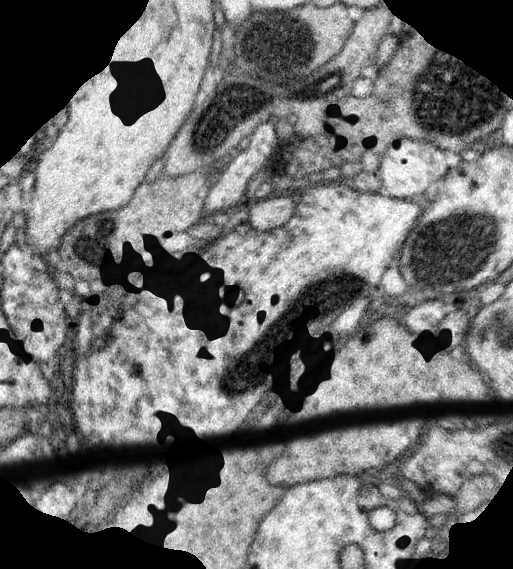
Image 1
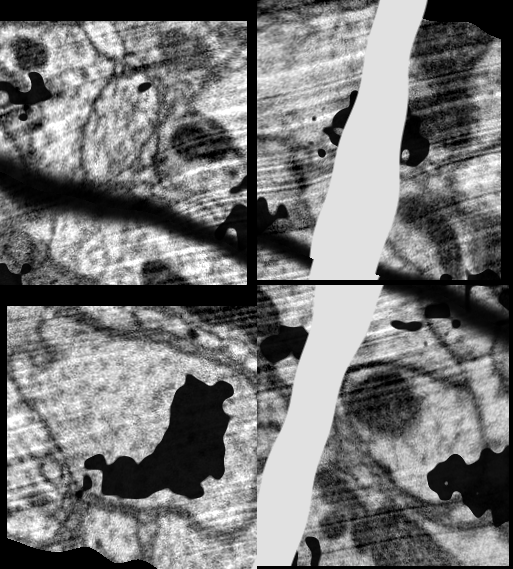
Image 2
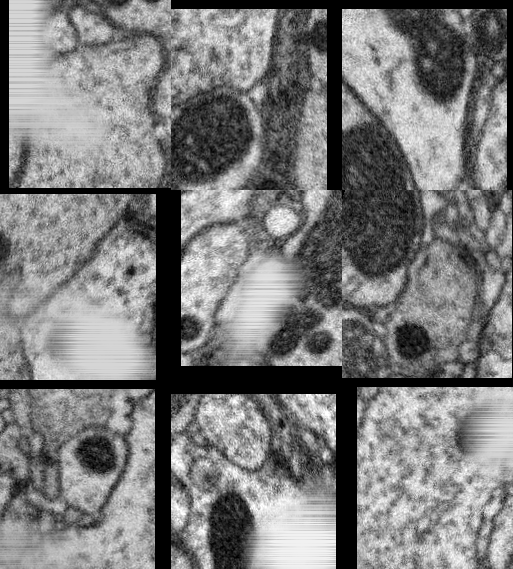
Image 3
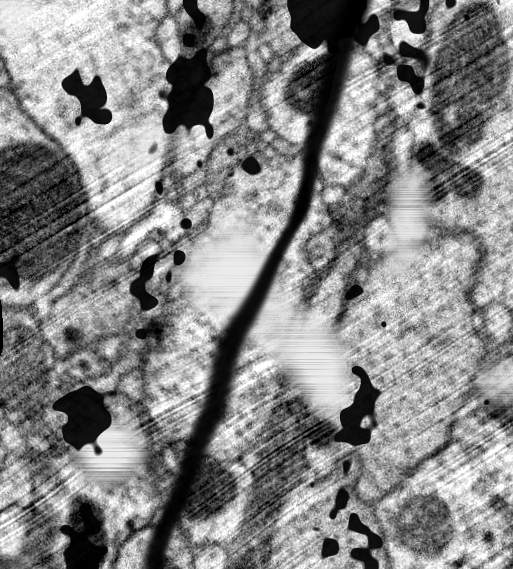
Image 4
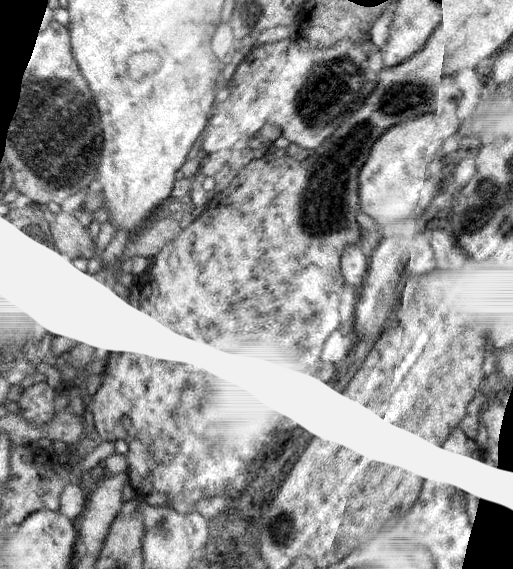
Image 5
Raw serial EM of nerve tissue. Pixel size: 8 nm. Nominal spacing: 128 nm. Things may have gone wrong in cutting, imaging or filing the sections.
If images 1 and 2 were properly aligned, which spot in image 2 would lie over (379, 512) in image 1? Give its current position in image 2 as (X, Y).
(42, 491)

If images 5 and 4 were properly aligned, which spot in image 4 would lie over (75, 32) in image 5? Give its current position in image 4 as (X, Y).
(21, 97)

